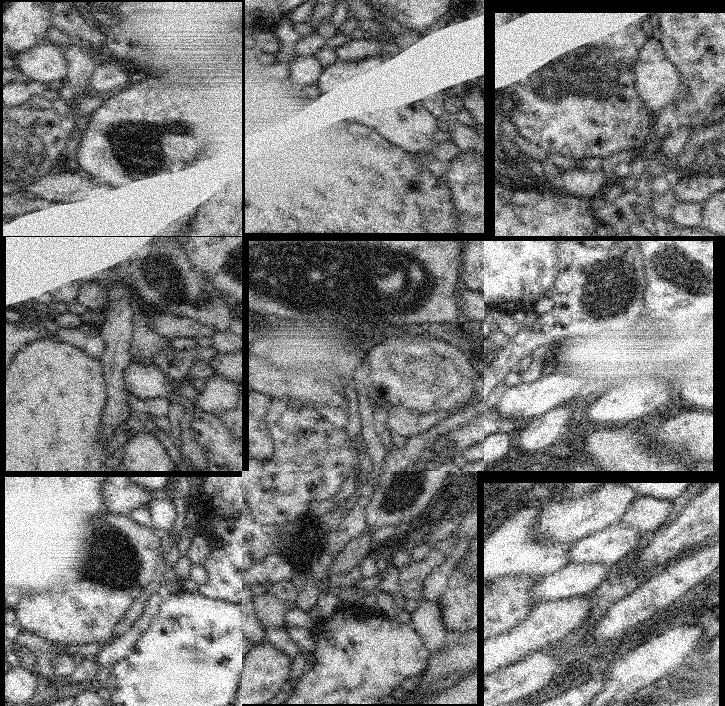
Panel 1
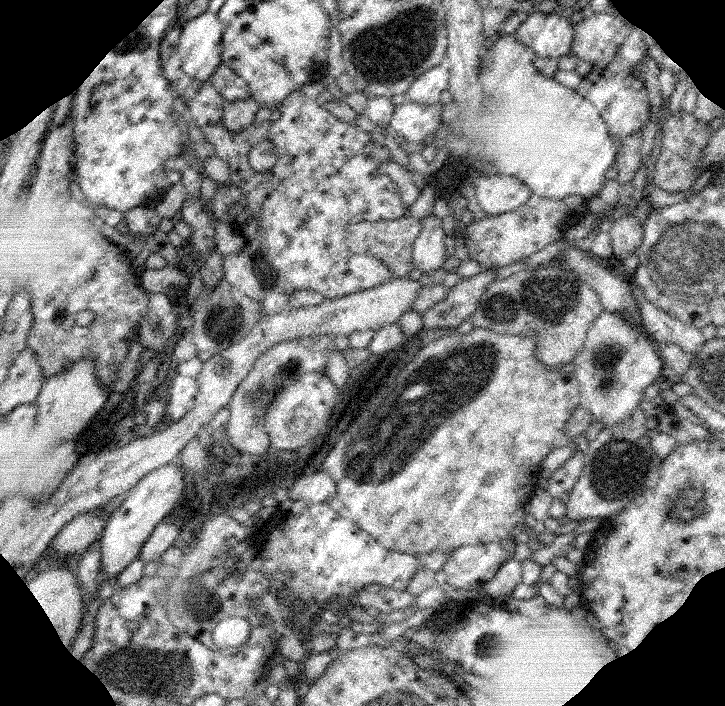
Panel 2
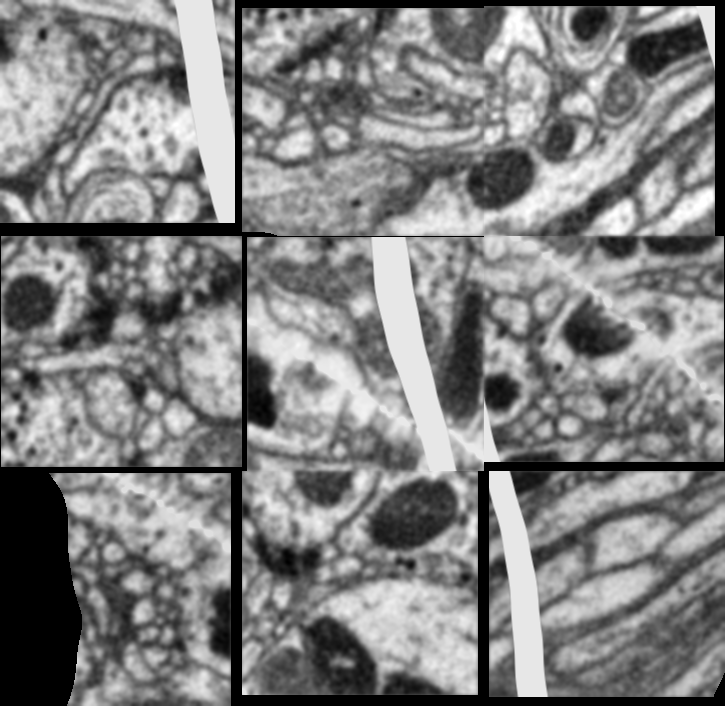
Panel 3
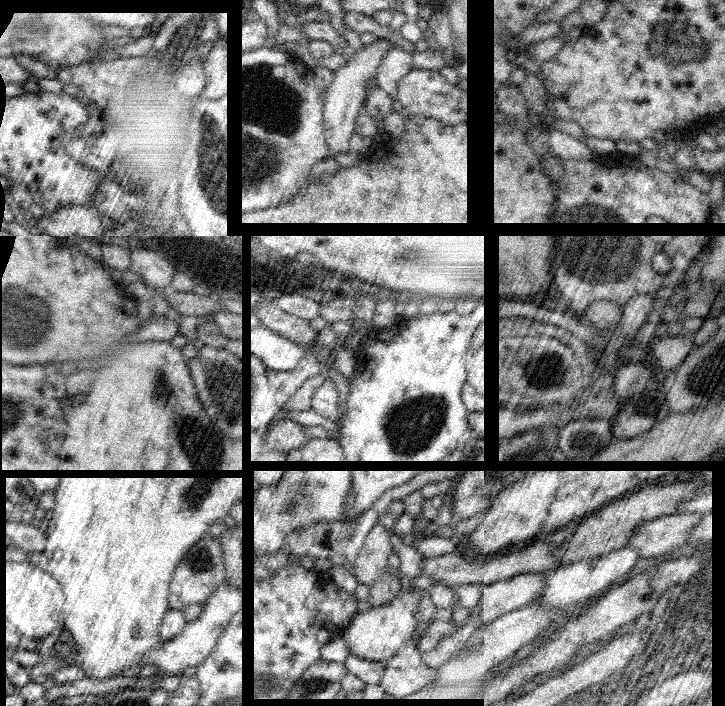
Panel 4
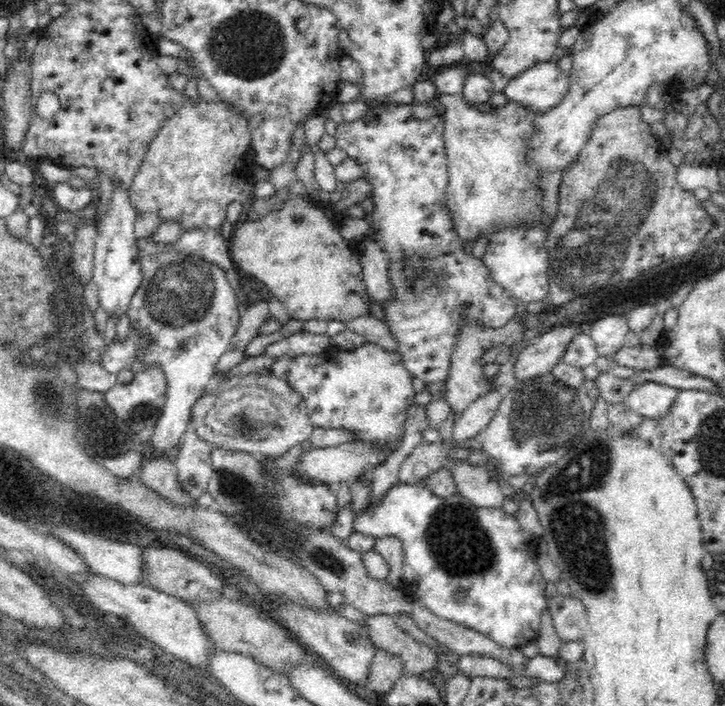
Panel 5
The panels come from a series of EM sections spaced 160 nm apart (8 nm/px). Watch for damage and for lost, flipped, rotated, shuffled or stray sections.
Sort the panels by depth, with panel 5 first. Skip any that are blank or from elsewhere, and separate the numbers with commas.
5, 3, 4, 1, 2

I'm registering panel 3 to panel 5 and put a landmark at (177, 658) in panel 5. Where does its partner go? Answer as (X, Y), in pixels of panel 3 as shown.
(576, 638)

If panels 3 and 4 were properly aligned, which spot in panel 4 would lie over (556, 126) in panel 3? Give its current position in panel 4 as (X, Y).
(649, 392)

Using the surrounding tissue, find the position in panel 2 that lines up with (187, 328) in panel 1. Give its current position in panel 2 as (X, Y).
(490, 270)

